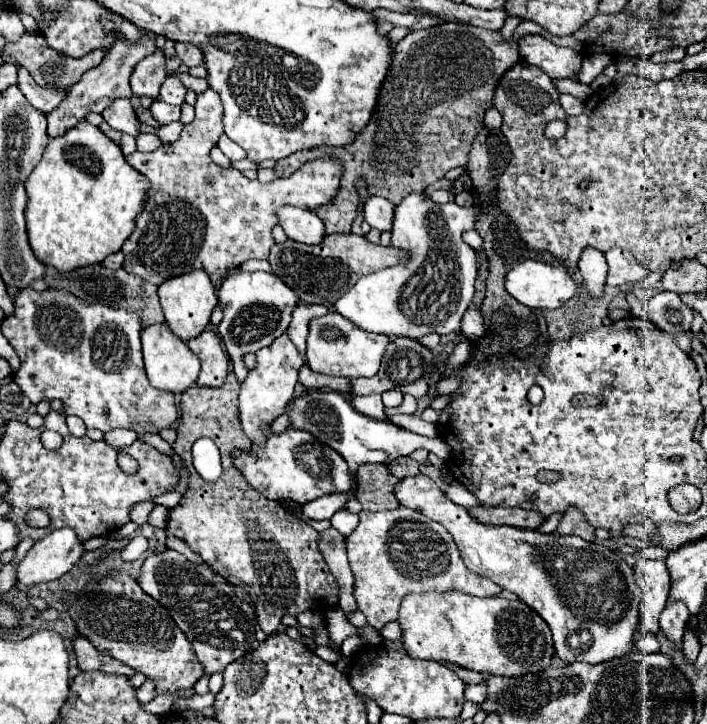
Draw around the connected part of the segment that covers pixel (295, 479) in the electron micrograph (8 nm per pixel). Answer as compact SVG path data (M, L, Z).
M266 428L266 432L268 442L264 448L252 446L252 454L234 454L234 466L244 474L252 488L260 490L272 500L292 500L298 504L306 504L328 494L346 494L352 490L352 476L346 460L330 446L310 436L310 432L294 428L288 428L282 434L272 434L270 428Z

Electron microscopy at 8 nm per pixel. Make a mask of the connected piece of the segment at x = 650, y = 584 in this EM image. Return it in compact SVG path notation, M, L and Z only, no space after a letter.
M638 560L634 566L636 582L642 590L640 622L646 632L656 634L660 630L658 618L666 606L670 594L670 572L664 560Z

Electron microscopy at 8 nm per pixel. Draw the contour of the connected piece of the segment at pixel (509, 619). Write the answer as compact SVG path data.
M466 592L410 594L402 598L398 622L404 628L402 642L408 656L436 662L448 660L476 672L496 676L536 674L550 666L554 654L548 624L522 600L478 598Z

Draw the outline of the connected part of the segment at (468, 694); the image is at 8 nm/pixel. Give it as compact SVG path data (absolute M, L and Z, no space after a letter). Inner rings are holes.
M478 684L478 686L466 686L464 698L470 700L470 702L476 702L476 704L482 704L486 700L486 686L482 686L482 684Z

